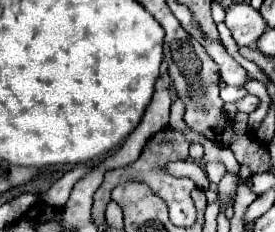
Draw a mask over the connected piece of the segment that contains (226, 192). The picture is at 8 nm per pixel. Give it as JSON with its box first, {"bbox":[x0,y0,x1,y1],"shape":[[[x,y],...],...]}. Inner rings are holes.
{"bbox":[218,171,237,210],"shape":[[[226,171],[218,185],[218,192],[221,196],[221,203],[219,210],[224,209],[225,204],[230,199],[231,195],[236,191],[237,188],[237,175]]]}

